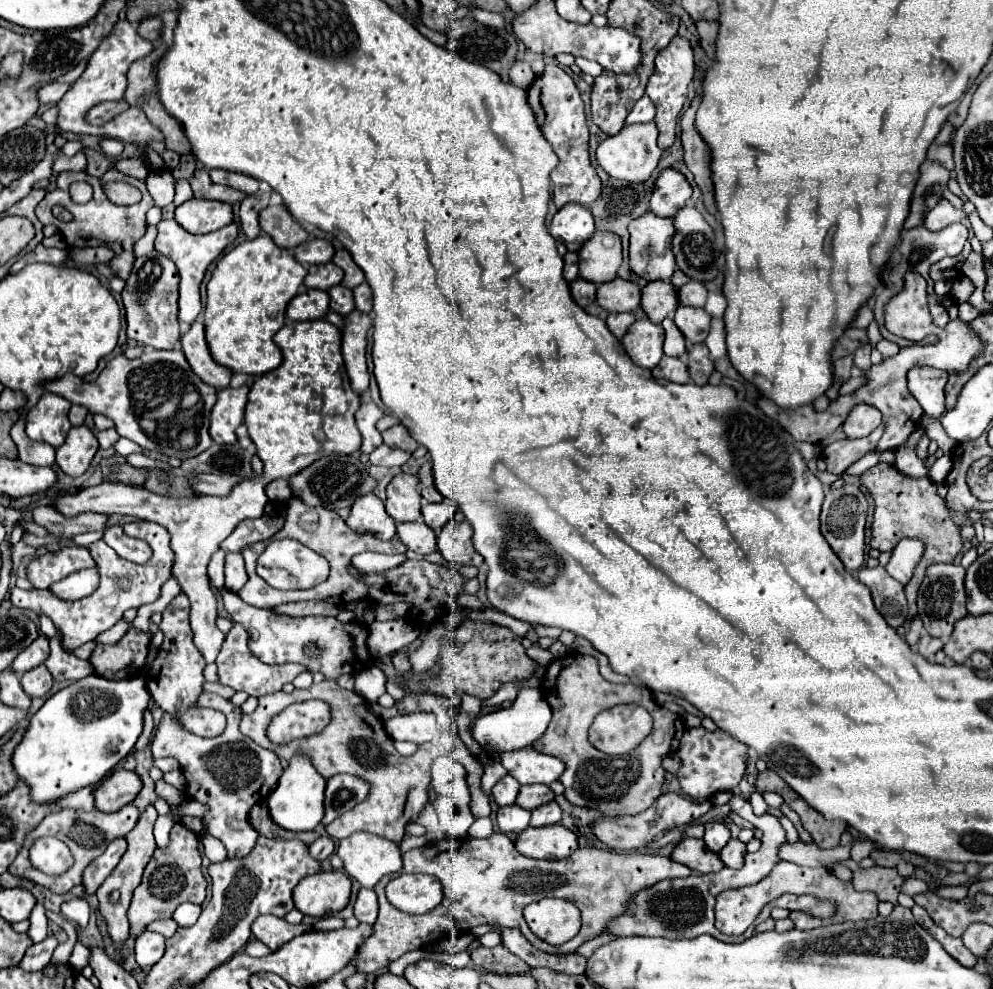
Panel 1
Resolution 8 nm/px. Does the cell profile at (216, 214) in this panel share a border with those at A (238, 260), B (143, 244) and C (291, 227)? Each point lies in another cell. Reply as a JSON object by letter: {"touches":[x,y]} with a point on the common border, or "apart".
{"A":"apart","B":"apart","C":"apart"}

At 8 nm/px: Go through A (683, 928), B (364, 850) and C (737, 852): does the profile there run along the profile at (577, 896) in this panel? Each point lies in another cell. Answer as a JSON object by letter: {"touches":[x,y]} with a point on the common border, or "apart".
{"A":{"touches":[639,892]},"B":{"touches":[392,872]},"C":"apart"}

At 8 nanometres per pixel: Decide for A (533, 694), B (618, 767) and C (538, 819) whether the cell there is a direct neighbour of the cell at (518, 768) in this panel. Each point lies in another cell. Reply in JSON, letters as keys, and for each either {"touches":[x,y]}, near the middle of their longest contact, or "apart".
{"A":{"touches":[516,749]},"B":{"touches":[554,756]},"C":"apart"}

